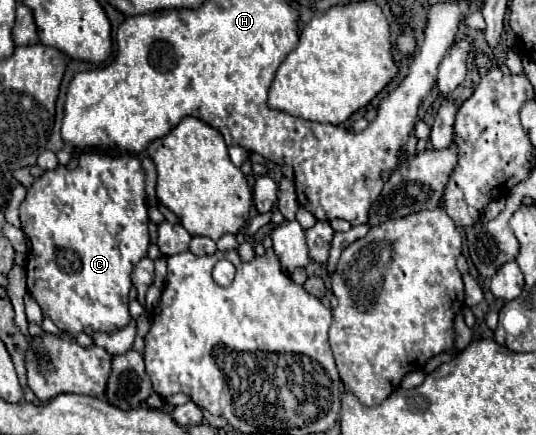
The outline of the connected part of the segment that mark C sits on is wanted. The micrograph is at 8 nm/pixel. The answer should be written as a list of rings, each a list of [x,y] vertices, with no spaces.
[[[85,151],[79,156],[79,166],[75,170],[69,170],[67,166],[59,164],[55,170],[47,170],[33,186],[29,186],[27,196],[21,204],[21,228],[29,238],[31,250],[25,264],[27,272],[27,290],[29,294],[39,302],[43,314],[47,314],[59,330],[65,330],[67,334],[75,336],[79,332],[91,334],[91,332],[107,332],[113,334],[121,328],[125,328],[131,322],[129,314],[129,288],[131,288],[131,270],[133,266],[147,256],[147,248],[150,245],[149,232],[147,232],[147,204],[145,204],[145,172],[141,168],[141,160],[135,154],[119,152],[119,154],[99,154],[99,152]]]

